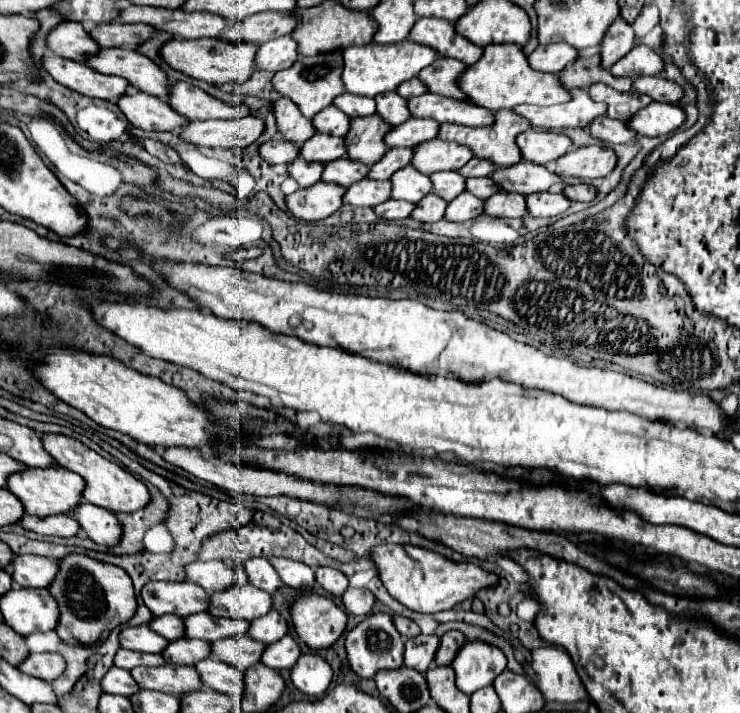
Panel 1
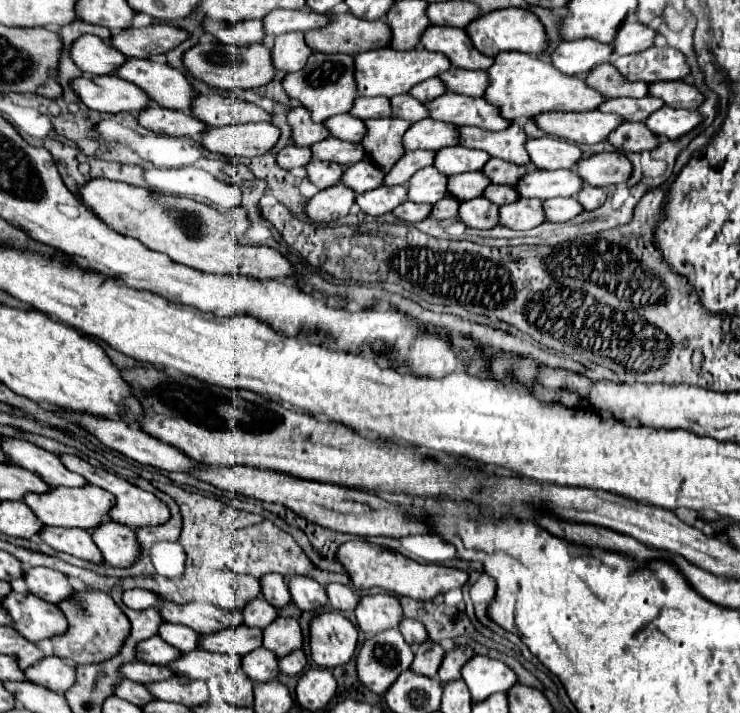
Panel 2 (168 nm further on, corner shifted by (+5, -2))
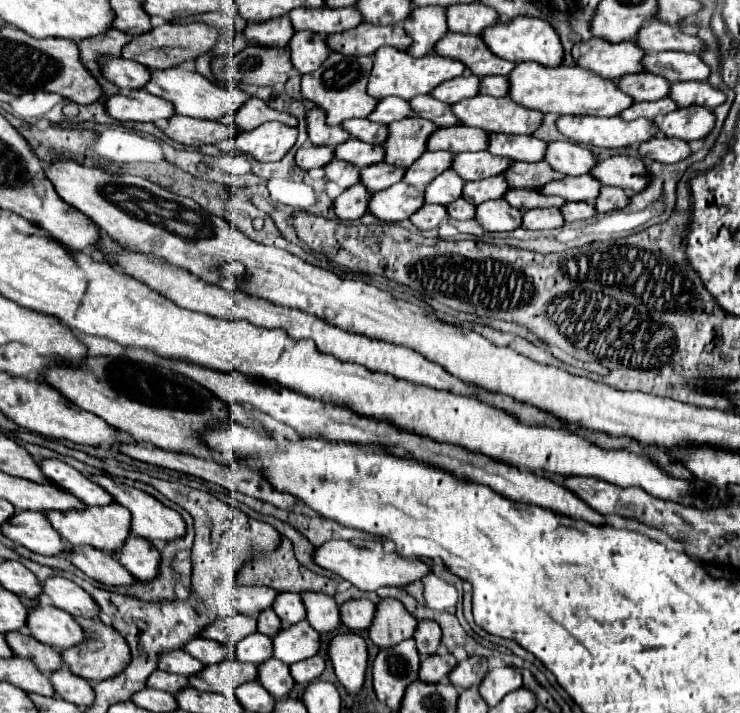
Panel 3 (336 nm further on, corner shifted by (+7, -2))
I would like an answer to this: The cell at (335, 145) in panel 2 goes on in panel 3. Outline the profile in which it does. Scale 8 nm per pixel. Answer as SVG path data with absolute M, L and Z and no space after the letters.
M350 138L348 142L336 146L336 158L346 160L358 168L364 168L364 166L372 166L384 160L384 146Z

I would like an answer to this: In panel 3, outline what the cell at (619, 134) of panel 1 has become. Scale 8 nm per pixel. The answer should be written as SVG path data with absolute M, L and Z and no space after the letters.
M660 136L660 140L650 140L648 144L640 146L640 156L650 158L662 164L676 164L692 154L688 142L678 138L666 138Z

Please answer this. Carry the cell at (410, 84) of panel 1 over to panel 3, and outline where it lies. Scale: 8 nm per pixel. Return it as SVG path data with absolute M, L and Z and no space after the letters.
M466 72L456 80L448 80L448 84L440 84L440 88L436 88L436 92L432 92L430 96L436 96L438 100L444 100L448 104L456 104L460 100L474 98L478 94L480 94L480 78Z

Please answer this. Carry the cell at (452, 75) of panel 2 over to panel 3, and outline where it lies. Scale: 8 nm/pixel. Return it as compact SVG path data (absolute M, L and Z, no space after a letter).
M486 76L486 78L482 78L480 94L500 98L500 96L508 96L508 88L510 88L510 82L506 76Z

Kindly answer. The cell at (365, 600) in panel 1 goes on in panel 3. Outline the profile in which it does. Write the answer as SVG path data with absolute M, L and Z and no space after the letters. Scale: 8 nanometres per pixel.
M384 600L384 604L378 604L376 610L376 624L370 628L370 640L380 646L396 646L406 638L414 636L418 620L410 616L410 612L398 602L398 600Z

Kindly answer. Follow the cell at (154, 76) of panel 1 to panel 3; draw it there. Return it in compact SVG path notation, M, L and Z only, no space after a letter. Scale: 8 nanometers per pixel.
M168 68L168 70L154 70L152 80L148 82L146 90L154 96L160 96L176 106L176 114L190 116L190 118L202 118L202 120L224 120L234 116L248 100L250 96L242 92L236 86L224 88L220 84L210 82L198 72L182 70L182 68Z

